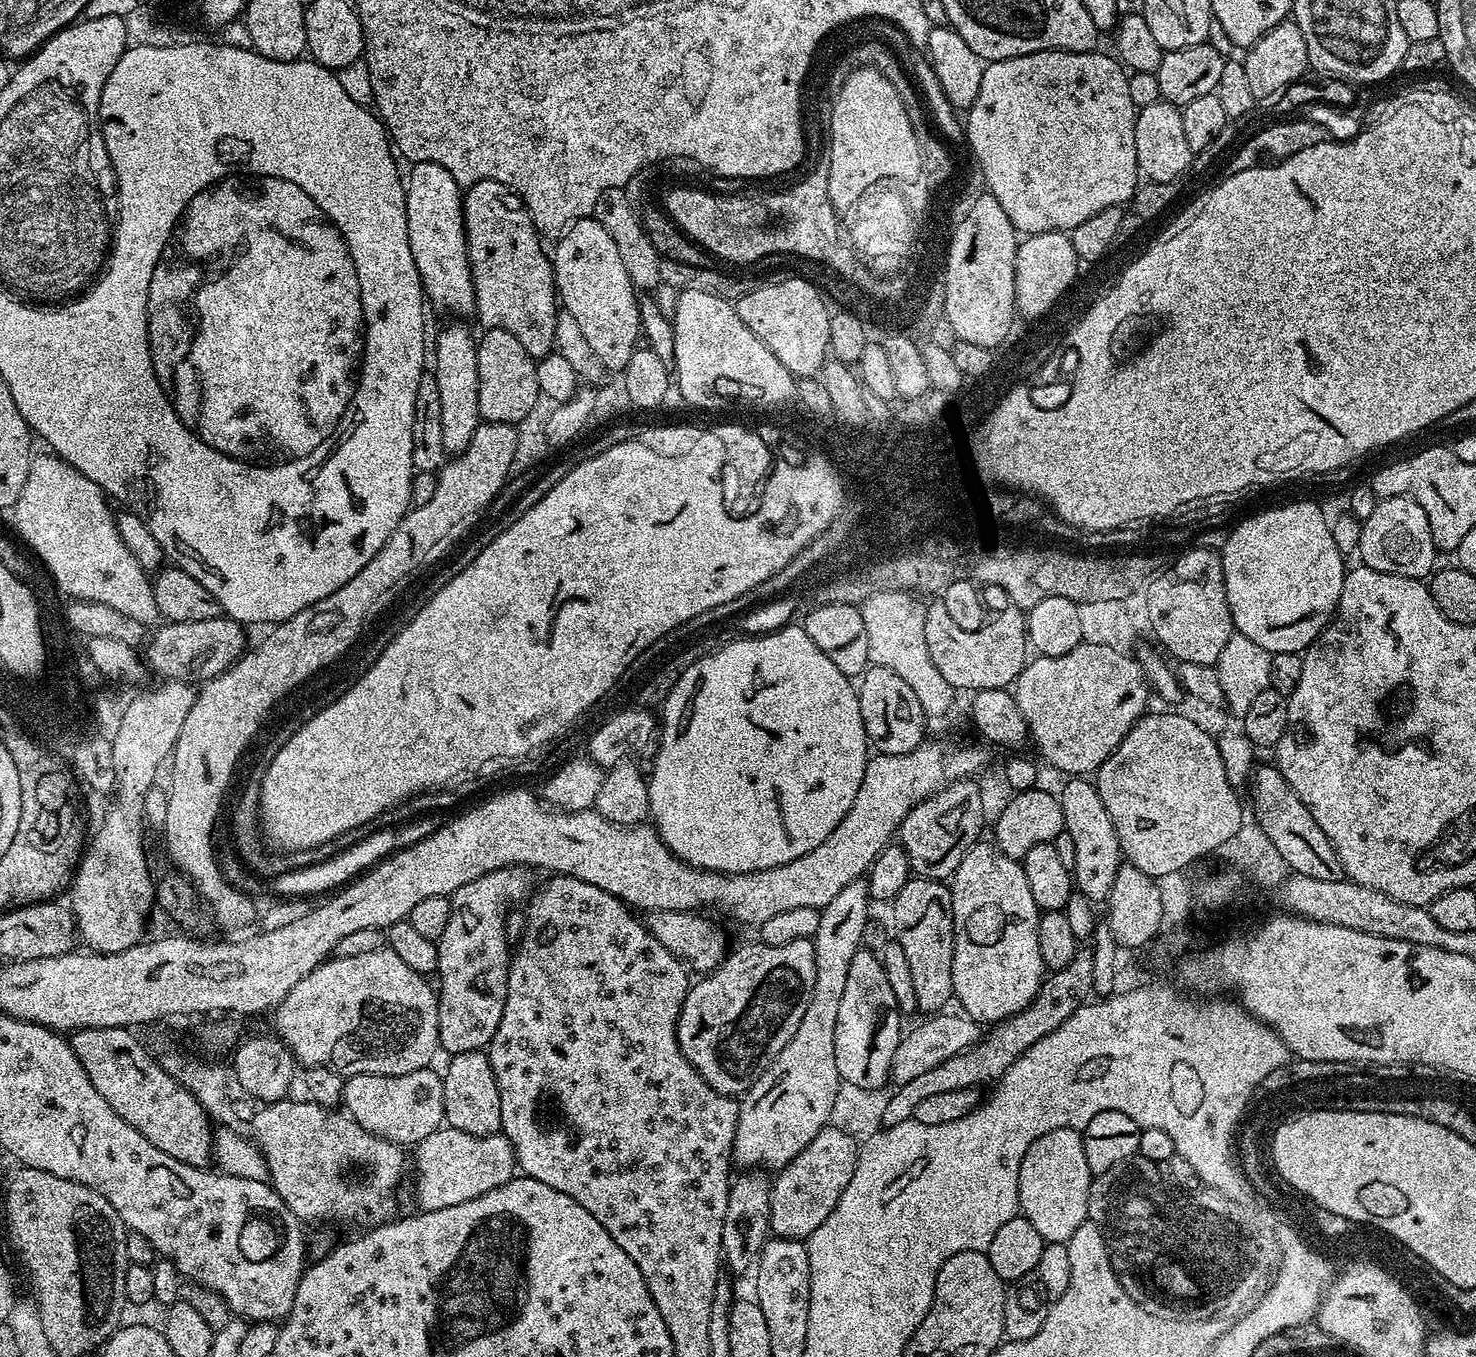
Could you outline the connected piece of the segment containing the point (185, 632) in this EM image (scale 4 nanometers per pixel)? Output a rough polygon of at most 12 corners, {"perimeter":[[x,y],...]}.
{"perimeter":[[223,614],[164,622],[142,656],[164,682],[199,686],[250,644]]}

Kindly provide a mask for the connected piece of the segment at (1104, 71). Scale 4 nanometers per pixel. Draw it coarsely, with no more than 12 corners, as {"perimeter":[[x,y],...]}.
{"perimeter":[[1115,55],[994,60],[966,112],[1017,233],[1138,187]]}

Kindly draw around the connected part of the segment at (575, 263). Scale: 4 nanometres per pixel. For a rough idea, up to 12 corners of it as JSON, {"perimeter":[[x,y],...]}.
{"perimeter":[[571,225],[550,259],[563,311],[605,369],[642,340],[640,300],[614,238]]}

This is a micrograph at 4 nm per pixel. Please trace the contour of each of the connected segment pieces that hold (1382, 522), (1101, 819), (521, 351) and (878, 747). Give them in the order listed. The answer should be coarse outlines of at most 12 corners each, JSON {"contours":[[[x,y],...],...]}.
{"contours":[[[1377,499],[1363,567],[1424,580],[1438,549],[1426,510]],[[1095,783],[1058,791],[1075,891],[1107,901],[1122,863]],[[479,333],[481,421],[519,425],[542,400],[514,334]],[[872,664],[859,677],[864,733],[877,753],[926,739],[914,690]]]}

